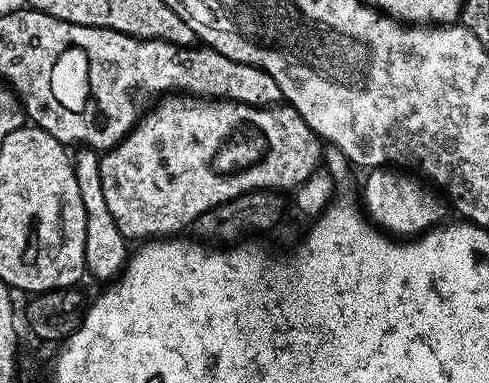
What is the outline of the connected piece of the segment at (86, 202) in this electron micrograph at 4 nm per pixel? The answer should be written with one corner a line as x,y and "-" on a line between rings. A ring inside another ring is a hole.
80,147
77,150
77,153
74,153
74,175
78,179
78,192
82,195
82,207
86,207
86,263
84,267
91,276
93,273
98,280
104,281
103,283
112,283
119,278
120,274
124,271
125,265
128,263
130,256
130,248
128,249
129,242
122,235
122,231
118,231
118,223
114,223
114,215
110,215
110,207
106,203
106,195
102,195
102,175
100,174
101,154
91,147

